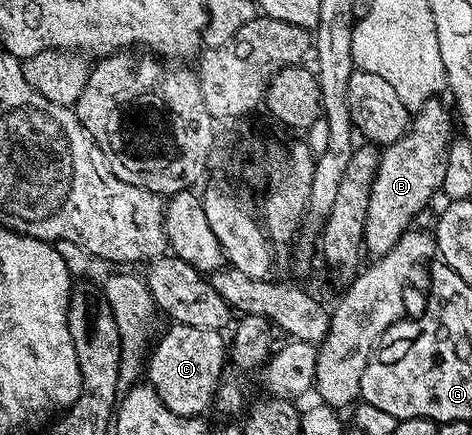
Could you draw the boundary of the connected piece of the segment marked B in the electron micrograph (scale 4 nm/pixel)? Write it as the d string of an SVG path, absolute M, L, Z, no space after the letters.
M434 97L424 103L412 116L405 135L380 152L377 172L369 189L362 235L364 250L368 254L370 251L370 256L386 255L398 246L414 226L413 218L428 205L433 194L441 191L445 154L449 152L449 141L455 131L450 108L445 108L441 101Z

